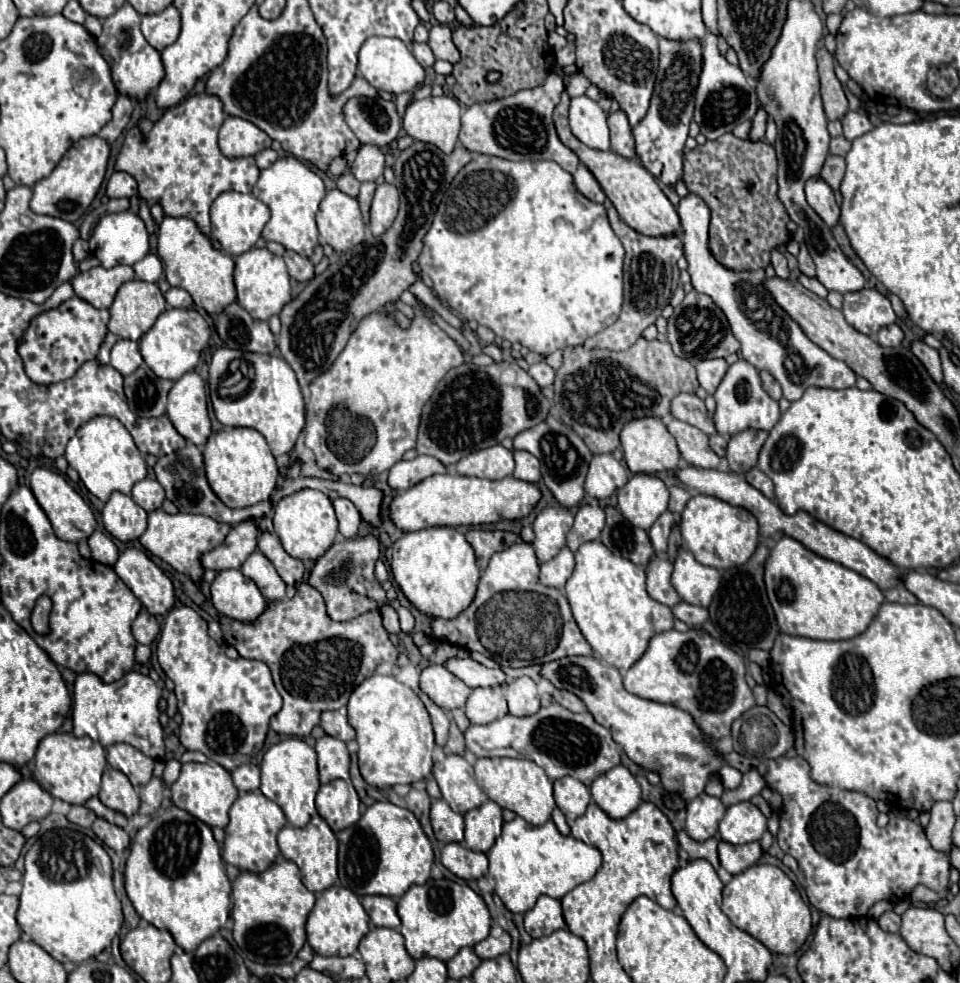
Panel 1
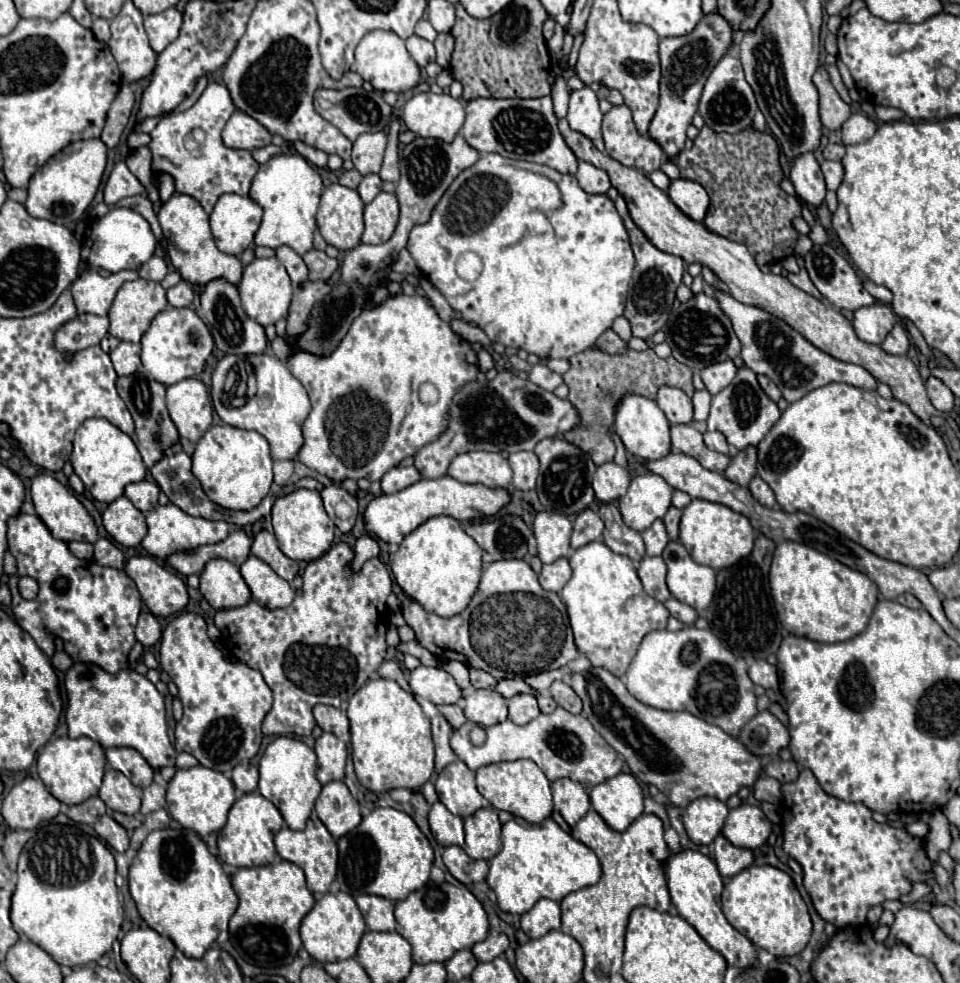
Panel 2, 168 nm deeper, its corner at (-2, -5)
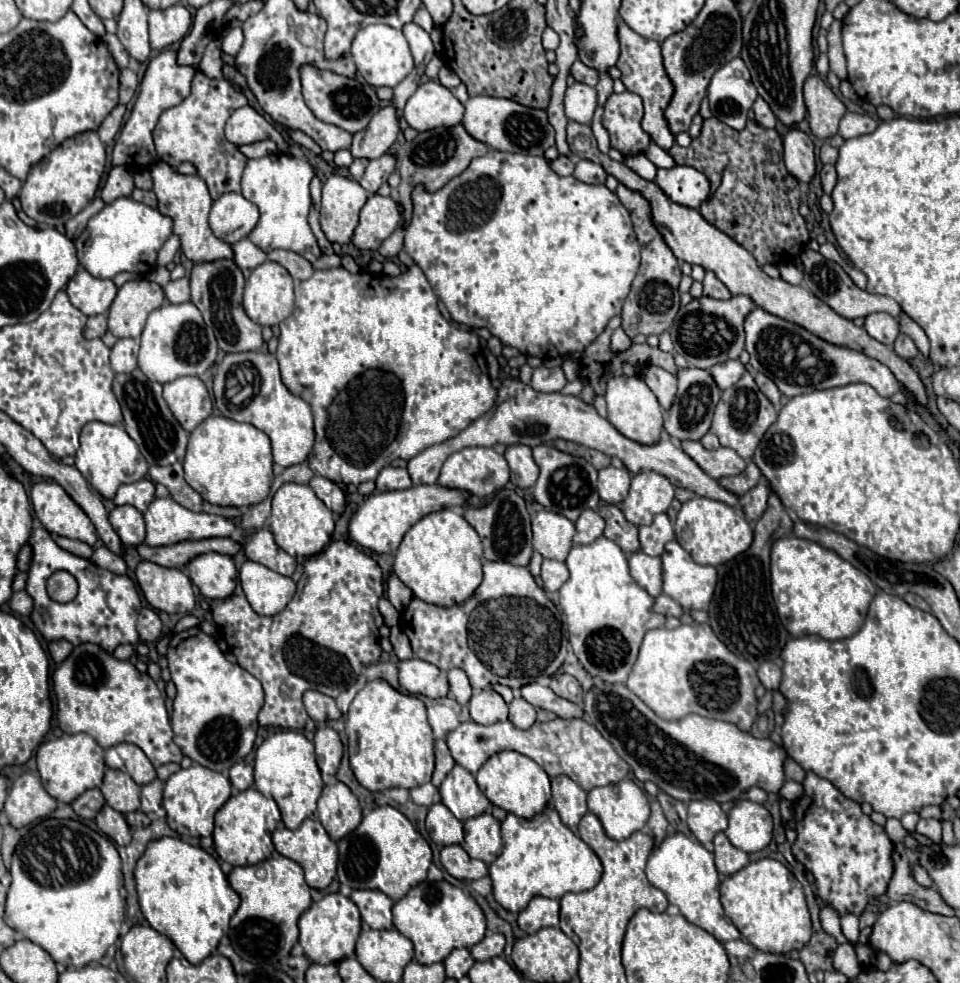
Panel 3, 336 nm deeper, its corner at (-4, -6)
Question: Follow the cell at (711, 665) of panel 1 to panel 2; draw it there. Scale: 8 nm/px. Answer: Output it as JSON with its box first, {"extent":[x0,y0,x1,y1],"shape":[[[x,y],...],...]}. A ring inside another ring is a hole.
{"extent":[624,625,758,737],"shape":[[[694,625],[680,631],[650,631],[642,639],[624,683],[638,701],[654,709],[690,711],[736,737],[758,713],[754,683],[748,677],[744,659],[734,657],[710,629],[696,629]]]}

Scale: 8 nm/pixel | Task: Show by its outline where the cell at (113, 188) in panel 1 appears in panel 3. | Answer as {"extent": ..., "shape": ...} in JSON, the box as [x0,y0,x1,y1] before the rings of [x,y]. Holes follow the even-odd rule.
{"extent":[100,166,134,204],"shape":[[[114,166],[100,192],[104,204],[112,204],[114,198],[126,198],[134,190],[134,174],[126,166]]]}

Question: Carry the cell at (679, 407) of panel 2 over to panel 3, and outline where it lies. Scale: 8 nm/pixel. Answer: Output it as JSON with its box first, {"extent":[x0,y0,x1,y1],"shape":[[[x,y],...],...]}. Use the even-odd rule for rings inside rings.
{"extent":[642,366,676,412],"shape":[[[648,366],[642,370],[642,380],[648,384],[662,408],[668,412],[676,398],[676,378],[658,366]]]}

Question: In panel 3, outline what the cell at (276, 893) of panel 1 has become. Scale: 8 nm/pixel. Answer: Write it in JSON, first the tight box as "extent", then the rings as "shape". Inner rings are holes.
{"extent":[228,856,312,964],"shape":[[[272,856],[260,864],[254,866],[238,866],[228,874],[228,882],[230,886],[238,892],[242,904],[236,910],[236,914],[230,920],[230,942],[232,948],[236,950],[236,954],[252,964],[280,964],[290,956],[292,946],[298,942],[298,918],[302,916],[304,910],[310,908],[312,904],[312,896],[310,896],[310,886],[304,880],[304,872],[302,868],[286,858],[286,856]]]}

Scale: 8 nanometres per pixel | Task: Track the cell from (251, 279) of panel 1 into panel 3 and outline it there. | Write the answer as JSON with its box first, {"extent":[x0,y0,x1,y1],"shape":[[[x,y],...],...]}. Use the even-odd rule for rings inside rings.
{"extent":[244,260,294,326],"shape":[[[272,260],[256,266],[244,288],[246,314],[262,326],[274,326],[288,318],[292,308],[294,290],[288,270]]]}

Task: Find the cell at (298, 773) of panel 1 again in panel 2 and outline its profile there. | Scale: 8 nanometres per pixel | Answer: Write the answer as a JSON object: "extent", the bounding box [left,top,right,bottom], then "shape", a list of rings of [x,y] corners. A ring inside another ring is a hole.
{"extent":[258,737,320,831],"shape":[[[276,737],[260,757],[260,779],[258,793],[270,799],[290,829],[300,831],[306,827],[306,821],[314,809],[314,801],[320,795],[320,781],[316,779],[316,753],[300,739],[294,737]]]}

